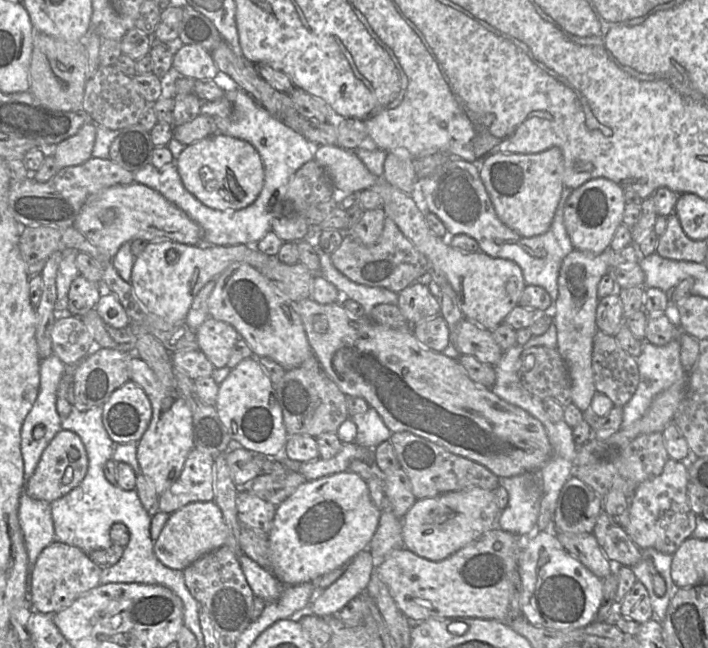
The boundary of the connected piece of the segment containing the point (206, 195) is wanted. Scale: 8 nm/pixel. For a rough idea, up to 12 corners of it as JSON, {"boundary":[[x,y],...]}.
{"boundary":[[217,133],[174,162],[205,206],[239,210],[264,184],[249,142]]}

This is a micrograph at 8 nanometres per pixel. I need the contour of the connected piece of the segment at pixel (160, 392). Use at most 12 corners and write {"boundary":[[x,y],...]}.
{"boundary":[[137,355],[130,380],[152,405],[137,442],[144,477],[160,496],[194,448],[192,412]]}

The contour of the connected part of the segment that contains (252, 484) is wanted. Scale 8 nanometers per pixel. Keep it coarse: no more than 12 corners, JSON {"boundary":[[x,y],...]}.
{"boundary":[[261,474],[238,487],[278,506],[306,481]]}

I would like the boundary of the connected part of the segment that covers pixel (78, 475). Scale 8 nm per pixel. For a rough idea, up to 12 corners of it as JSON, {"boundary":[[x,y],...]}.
{"boundary":[[61,429],[26,485],[51,503],[77,487],[88,470],[81,438]]}

